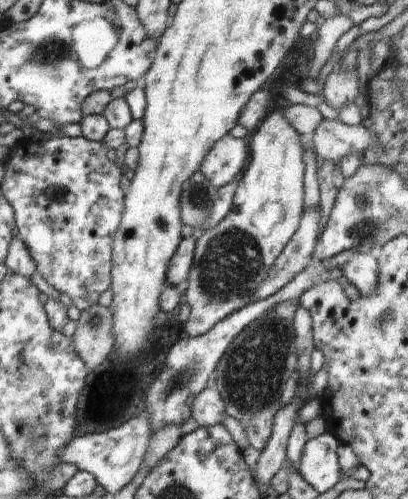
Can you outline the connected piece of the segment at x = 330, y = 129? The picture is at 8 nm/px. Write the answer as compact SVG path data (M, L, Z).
M323 118L322 122L319 123L317 129L311 134L310 140L312 141L314 153L319 156L322 160L333 161L337 164L344 157L351 154L363 155L367 148L370 148L376 143L374 135L367 129L367 127L359 122L357 125L350 126L344 124L342 121L336 119Z

